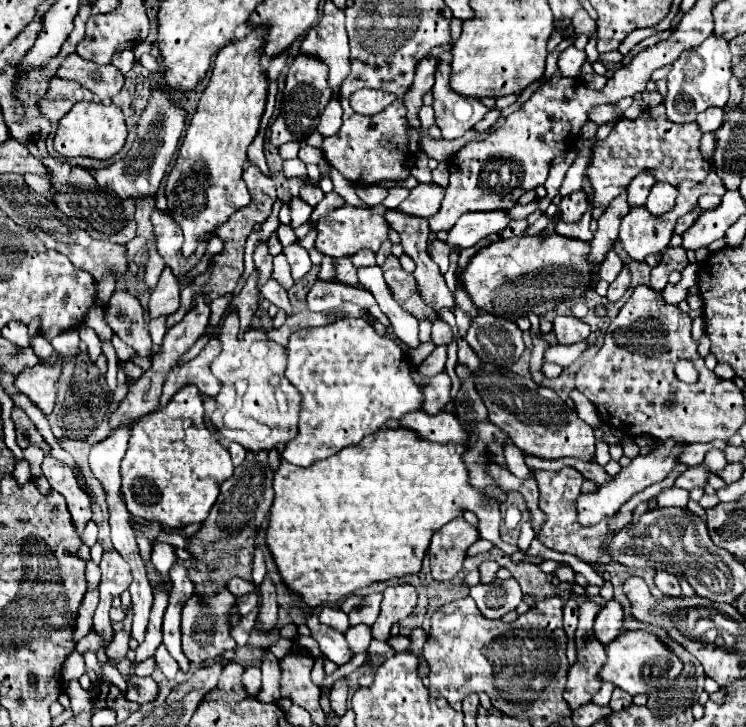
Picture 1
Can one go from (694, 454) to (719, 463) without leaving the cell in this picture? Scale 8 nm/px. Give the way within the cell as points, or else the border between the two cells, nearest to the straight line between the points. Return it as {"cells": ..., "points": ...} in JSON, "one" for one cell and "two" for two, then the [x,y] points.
{"cells":"two","points":[[703,464],[706,452],[708,452],[710,448],[719,448],[720,450],[724,451]]}

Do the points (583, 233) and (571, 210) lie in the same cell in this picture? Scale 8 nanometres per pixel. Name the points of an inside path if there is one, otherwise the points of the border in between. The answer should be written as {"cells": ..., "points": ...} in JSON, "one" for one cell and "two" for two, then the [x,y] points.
{"cells":"two","points":[[558,220],[563,223],[580,223],[581,219],[583,219],[583,217],[585,216],[585,213],[590,209]]}

